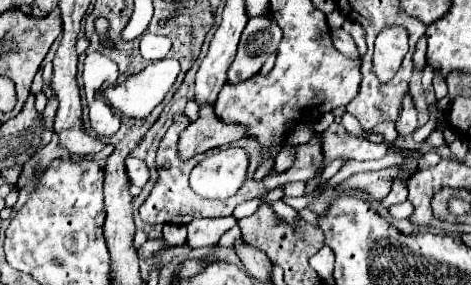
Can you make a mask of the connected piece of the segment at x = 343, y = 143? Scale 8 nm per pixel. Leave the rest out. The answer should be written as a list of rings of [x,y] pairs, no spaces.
[[[333,123],[329,129],[325,129],[321,133],[321,139],[323,139],[321,147],[327,163],[337,157],[359,159],[359,161],[381,159],[389,151],[387,143],[371,143],[367,139],[357,139],[349,135],[341,123]]]

